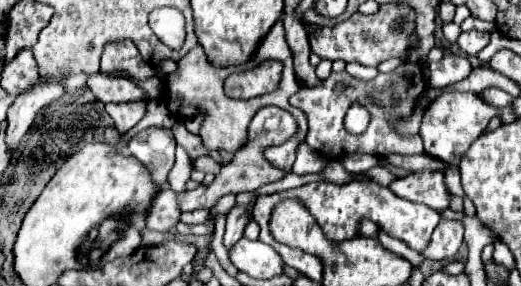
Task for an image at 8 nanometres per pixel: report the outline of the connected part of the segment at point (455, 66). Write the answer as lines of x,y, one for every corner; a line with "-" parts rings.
445,54
439,62
427,62
425,74
431,88
445,88
469,78
473,64
467,56

